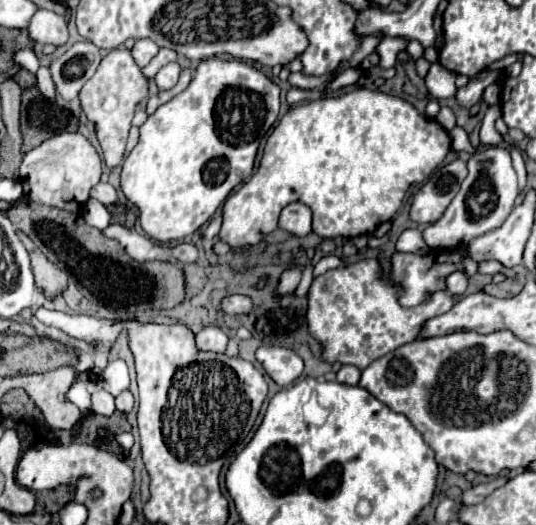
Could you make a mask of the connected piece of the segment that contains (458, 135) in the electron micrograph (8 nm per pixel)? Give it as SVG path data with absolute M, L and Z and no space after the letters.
M456 126L449 134L451 138L451 149L454 151L466 151L473 154L475 151L482 151L485 149L485 147L483 147L483 149L482 147L480 147L480 149L473 147L466 131L459 126Z

